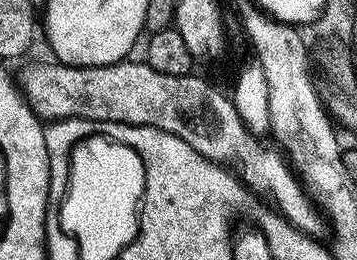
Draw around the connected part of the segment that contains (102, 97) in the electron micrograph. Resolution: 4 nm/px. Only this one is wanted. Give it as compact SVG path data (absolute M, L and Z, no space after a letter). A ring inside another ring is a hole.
M58 61L50 62L41 64L36 69L35 76L28 81L27 87L25 86L25 98L40 120L48 124L62 123L69 119L84 119L94 123L124 123L130 127L155 127L158 131L181 137L193 149L197 149L201 157L232 169L241 178L244 187L264 195L275 206L272 208L288 223L292 223L302 235L319 237L323 227L325 231L324 216L307 194L303 180L295 174L295 168L291 166L286 154L278 146L270 142L263 143L267 141L254 135L243 124L243 118L235 108L234 98L227 96L226 99L213 84L198 79L198 74L169 77L165 73L157 73L157 69L153 69L146 61L124 61L108 67L65 67Z

